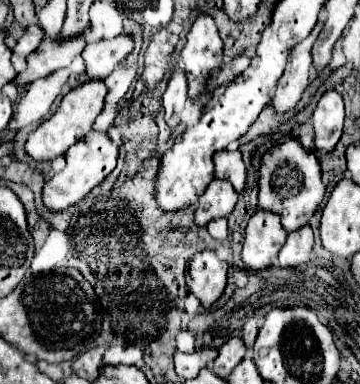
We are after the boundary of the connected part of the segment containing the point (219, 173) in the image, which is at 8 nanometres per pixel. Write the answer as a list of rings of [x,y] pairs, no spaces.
[[[218,151],[214,153],[214,177],[216,179],[228,179],[236,191],[242,191],[246,181],[246,167],[242,161],[240,151]]]

